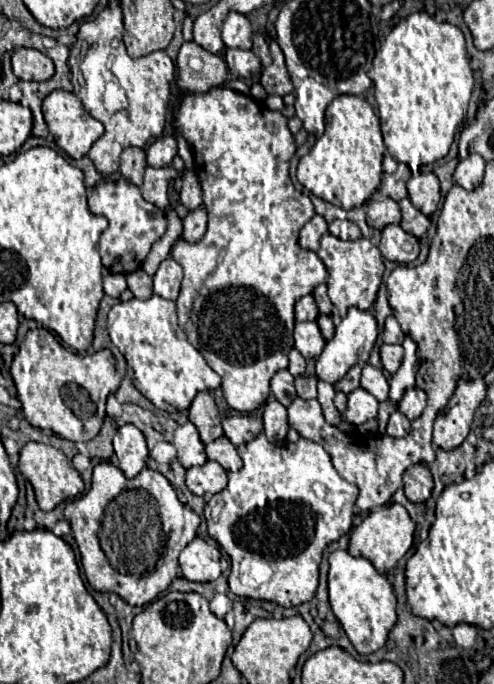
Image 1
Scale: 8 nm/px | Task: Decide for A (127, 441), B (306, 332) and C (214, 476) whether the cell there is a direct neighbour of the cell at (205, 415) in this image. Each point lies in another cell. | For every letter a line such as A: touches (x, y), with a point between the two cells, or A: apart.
A: apart
B: apart
C: apart

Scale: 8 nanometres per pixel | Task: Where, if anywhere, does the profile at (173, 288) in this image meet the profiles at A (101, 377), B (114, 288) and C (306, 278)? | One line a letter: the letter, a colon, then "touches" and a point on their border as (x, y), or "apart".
A: apart
B: apart
C: touches (182, 274)

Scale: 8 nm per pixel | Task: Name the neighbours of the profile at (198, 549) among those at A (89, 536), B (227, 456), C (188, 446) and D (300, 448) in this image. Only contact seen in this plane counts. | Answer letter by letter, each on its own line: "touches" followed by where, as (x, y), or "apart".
A: touches (180, 553)
B: apart
C: apart
D: touches (219, 548)

